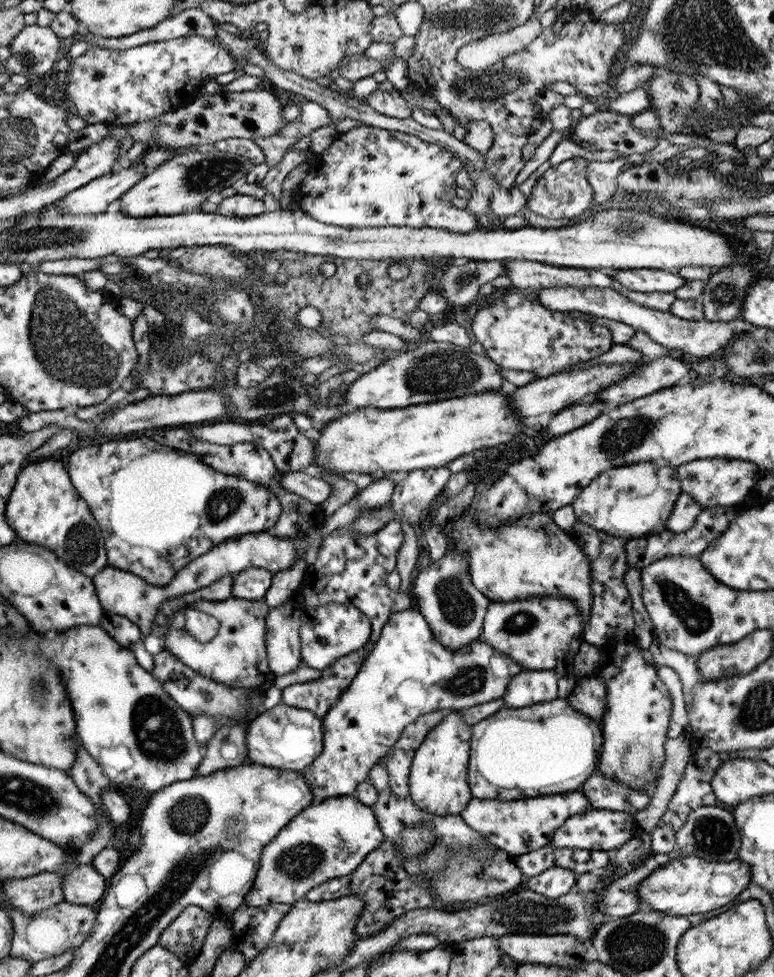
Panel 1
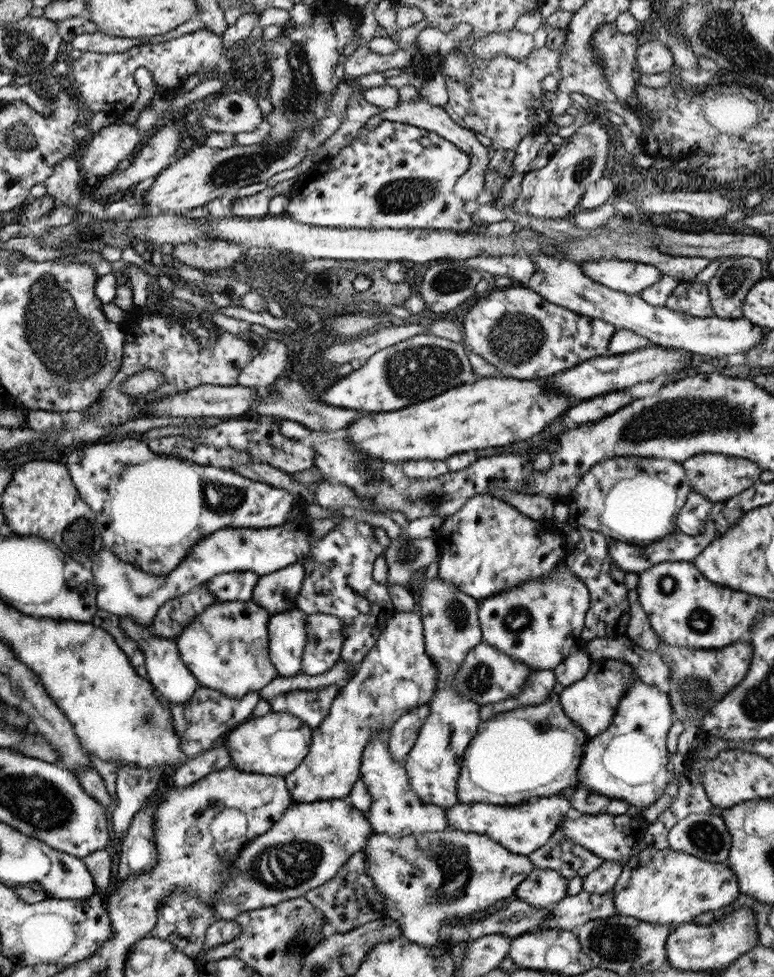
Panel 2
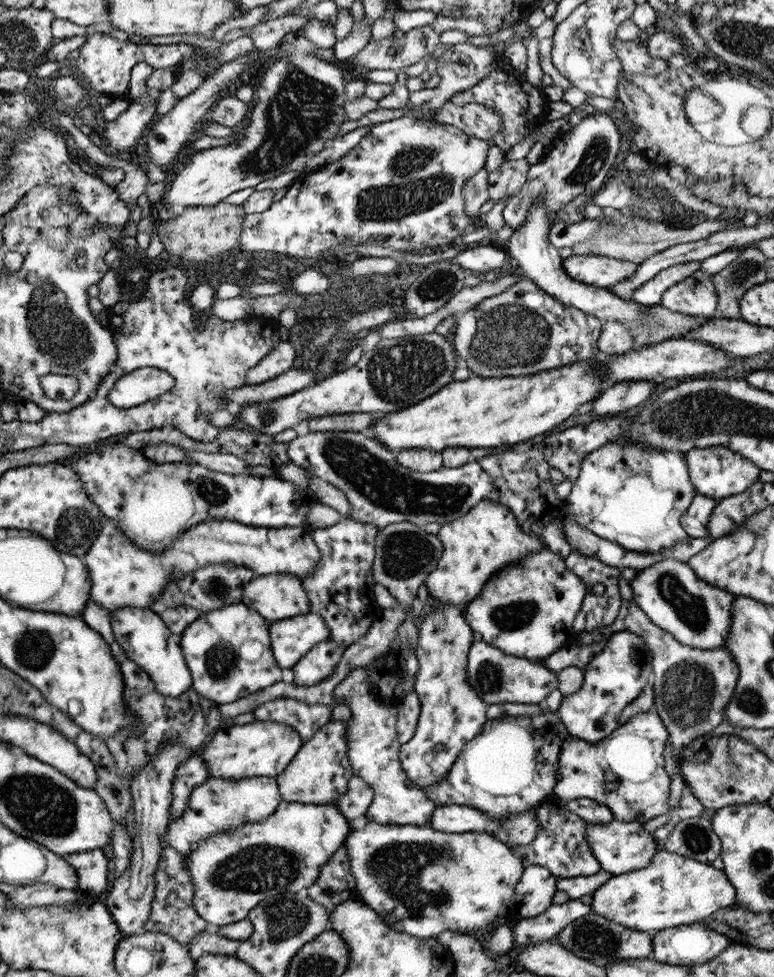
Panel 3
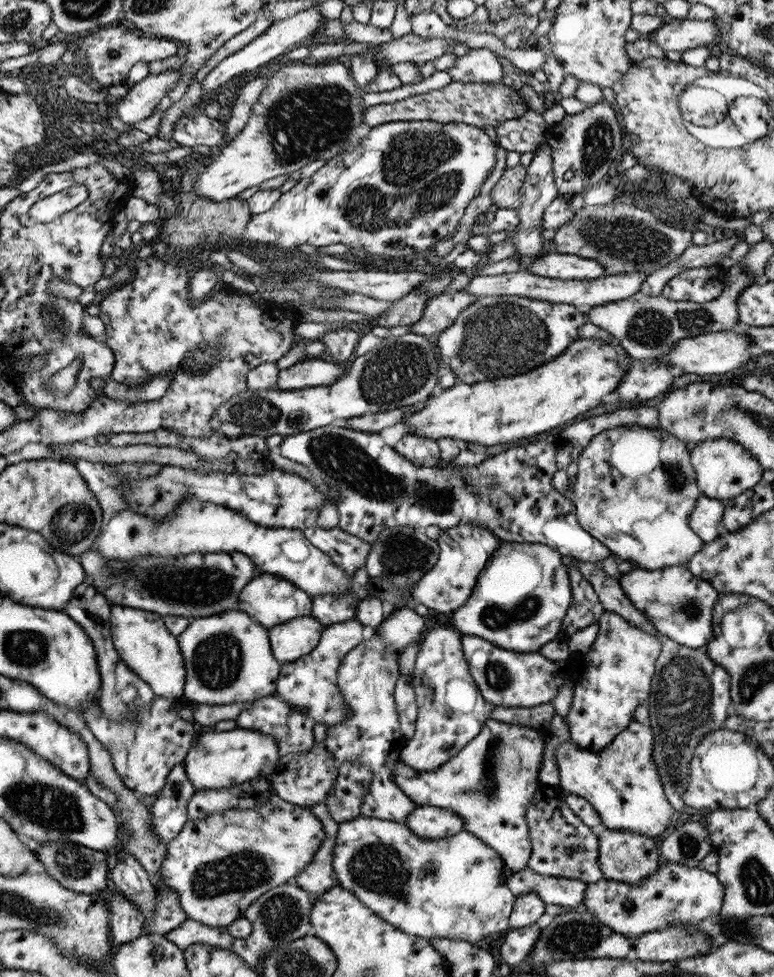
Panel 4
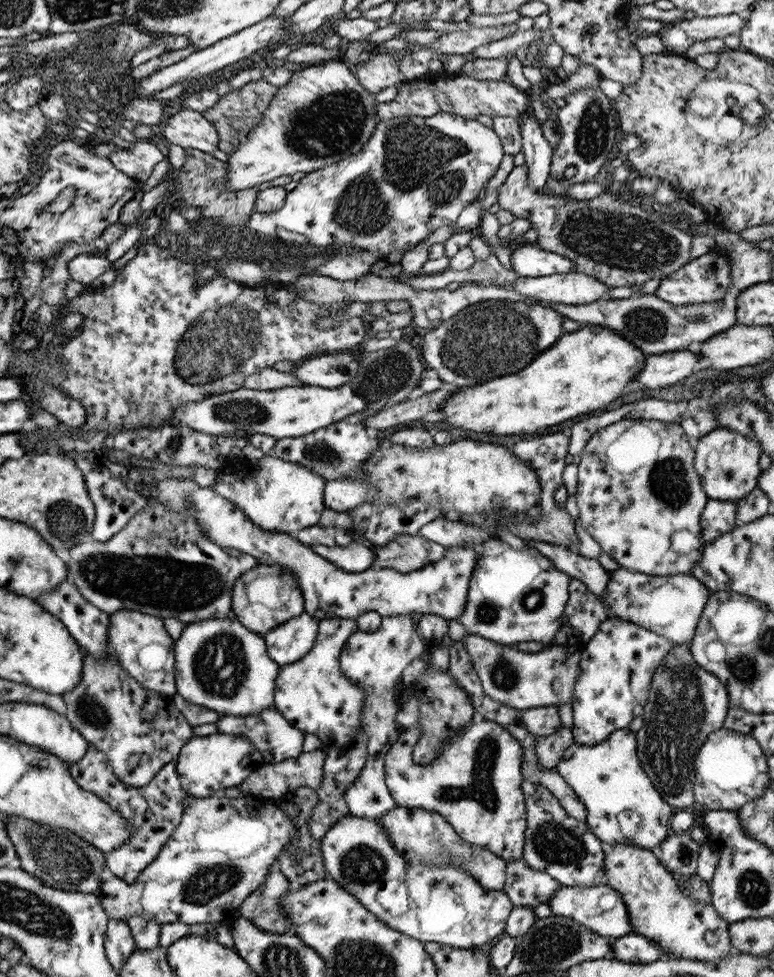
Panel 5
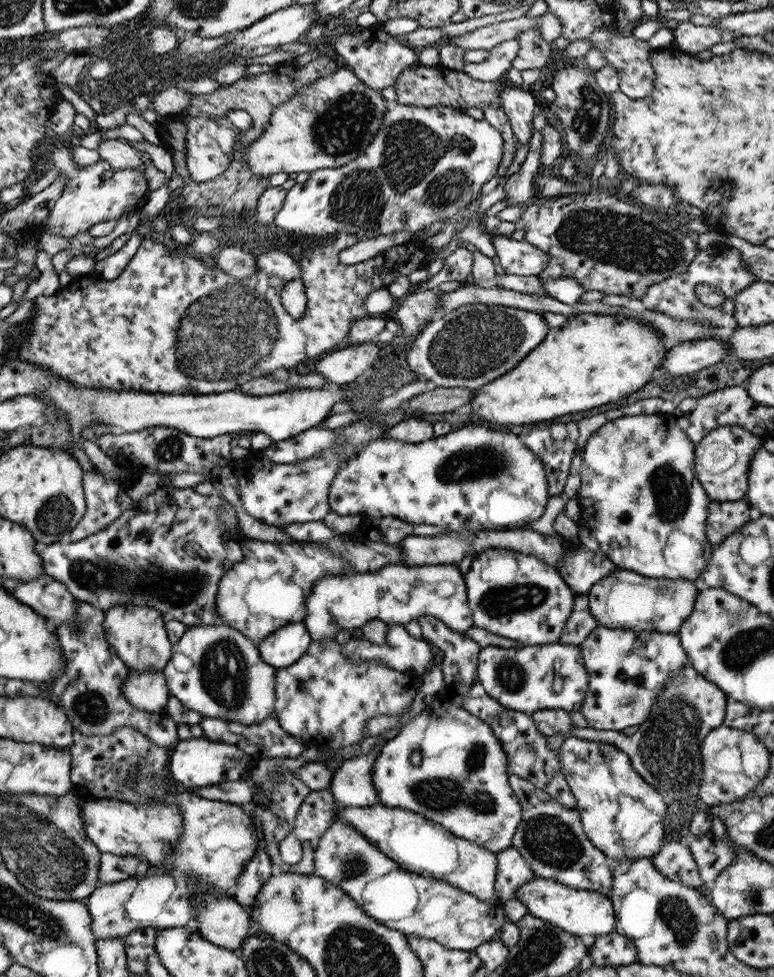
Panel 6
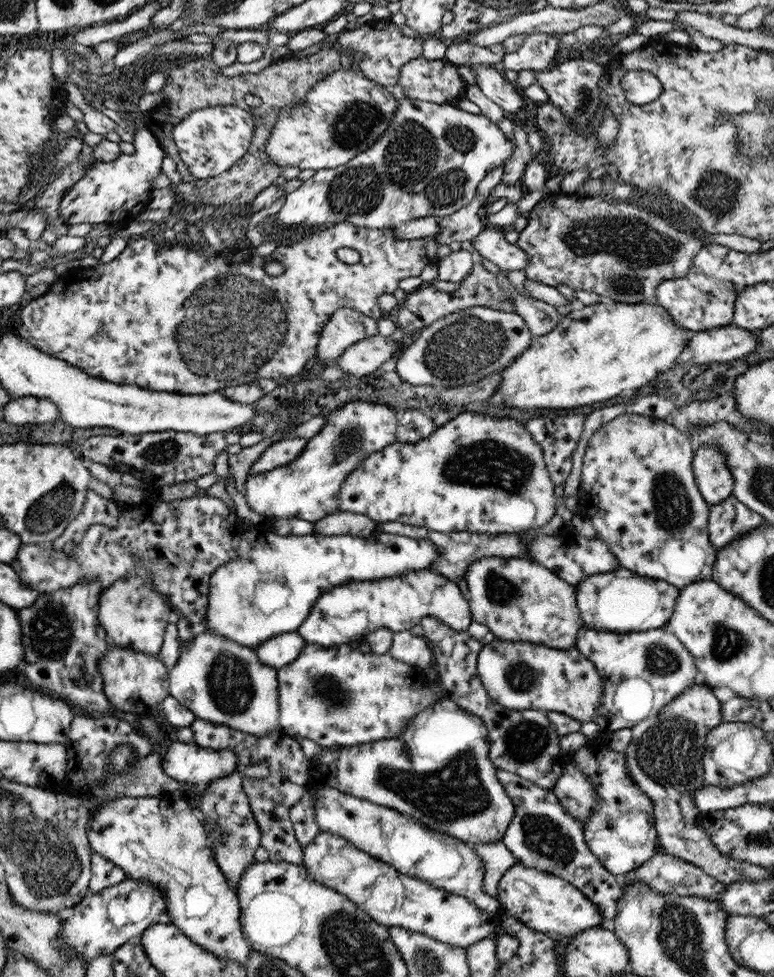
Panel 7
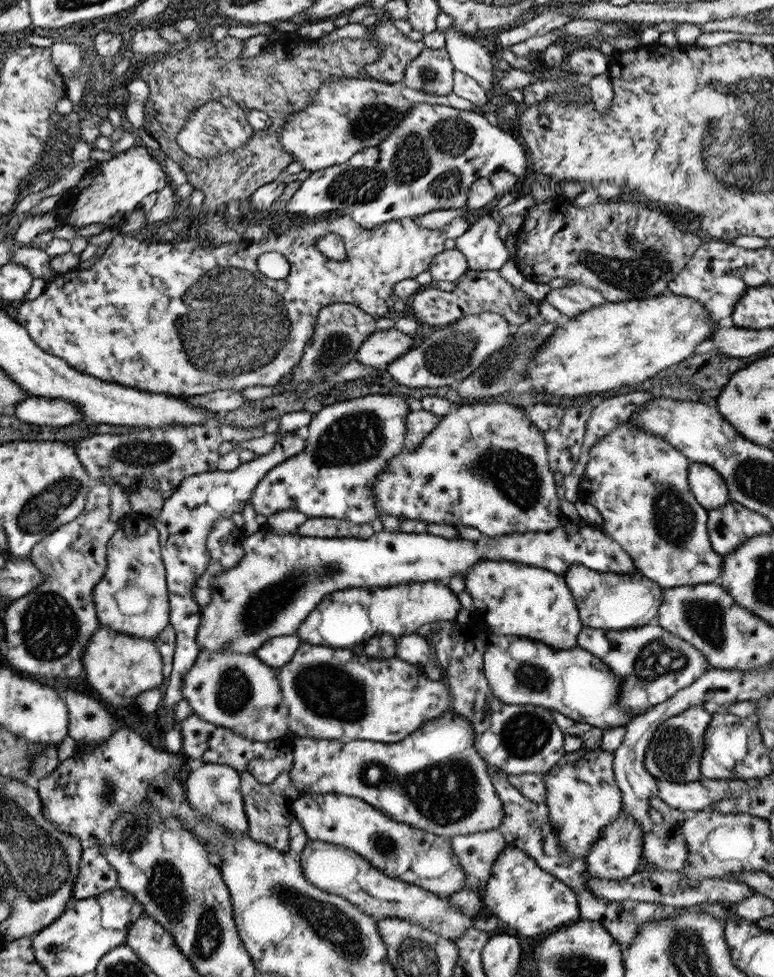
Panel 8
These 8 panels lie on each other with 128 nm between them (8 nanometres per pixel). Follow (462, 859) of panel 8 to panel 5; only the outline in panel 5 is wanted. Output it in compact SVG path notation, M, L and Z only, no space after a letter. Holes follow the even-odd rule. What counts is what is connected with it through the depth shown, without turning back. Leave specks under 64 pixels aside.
M522 857L506 862L505 882L501 890L509 898L512 907L533 907L546 904L550 896L563 887L543 871L529 868Z

